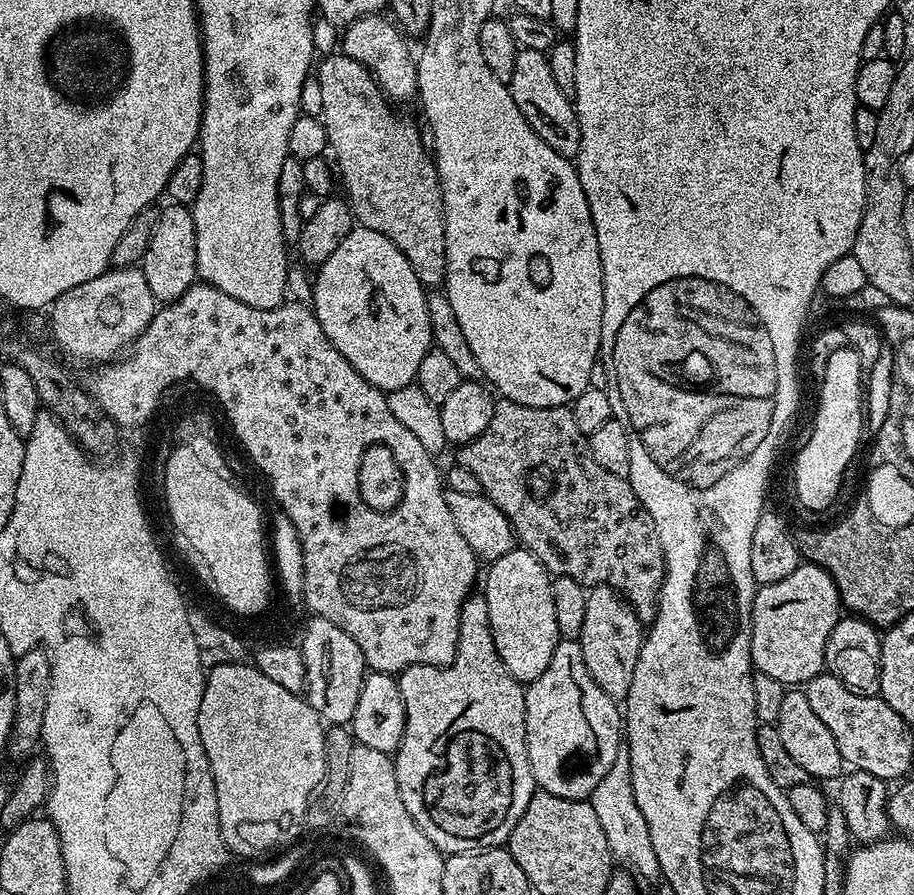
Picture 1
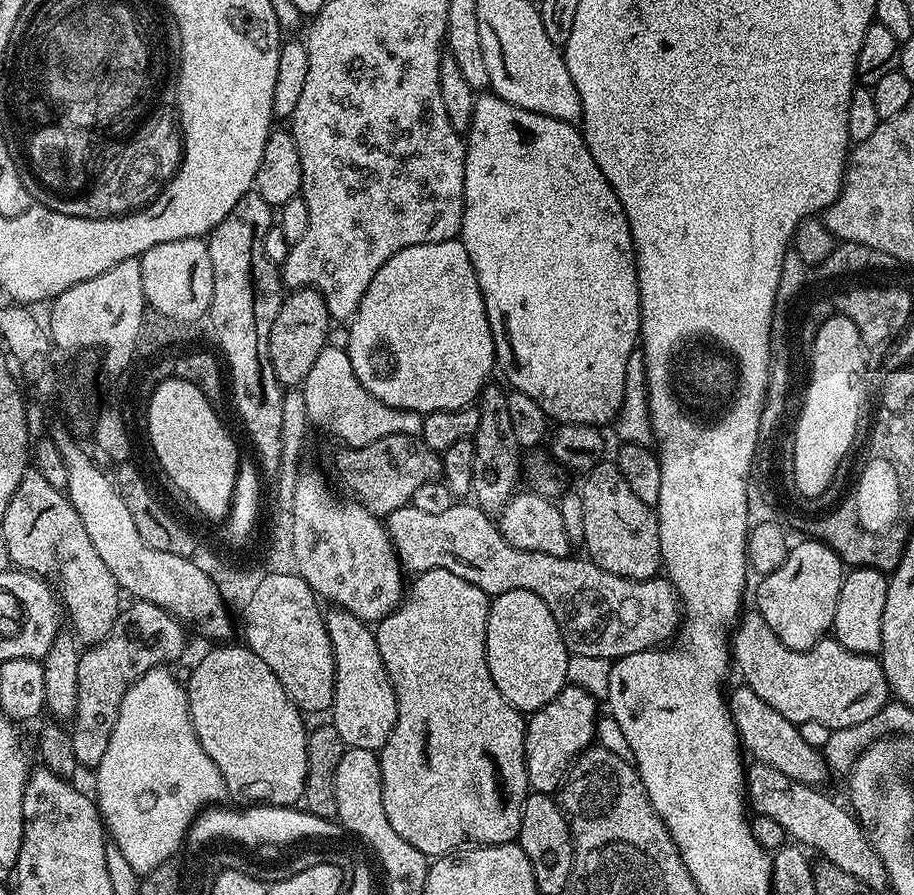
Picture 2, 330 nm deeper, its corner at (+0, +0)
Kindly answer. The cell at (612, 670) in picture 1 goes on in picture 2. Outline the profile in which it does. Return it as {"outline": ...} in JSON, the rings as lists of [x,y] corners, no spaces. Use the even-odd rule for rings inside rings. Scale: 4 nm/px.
{"outline":[[[601,462],[594,465],[583,477],[584,485],[578,488],[585,511],[585,534],[582,548],[585,548],[587,559],[593,560],[602,570],[610,574],[618,574],[622,578],[631,580],[650,580],[661,571],[660,535],[658,521],[653,505],[642,502],[634,490],[622,478],[622,470],[614,462]]]}

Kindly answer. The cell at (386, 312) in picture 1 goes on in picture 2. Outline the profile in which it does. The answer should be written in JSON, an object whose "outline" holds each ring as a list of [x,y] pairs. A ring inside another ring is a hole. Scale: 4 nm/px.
{"outline":[[[458,238],[434,242],[433,244],[406,246],[402,250],[398,250],[398,254],[390,257],[382,266],[382,270],[378,270],[378,274],[374,274],[370,286],[366,286],[366,294],[347,328],[348,345],[346,345],[346,351],[350,358],[350,366],[354,370],[358,382],[362,382],[362,386],[366,386],[366,390],[370,390],[370,394],[374,394],[374,398],[386,402],[386,406],[414,410],[421,414],[437,412],[438,410],[467,408],[477,403],[480,392],[489,383],[490,377],[488,375],[491,374],[492,368],[494,372],[497,367],[496,347],[490,330],[490,322],[486,318],[482,290],[478,286],[478,278],[474,274],[474,266],[470,262],[470,254],[466,254],[466,246]]]}

